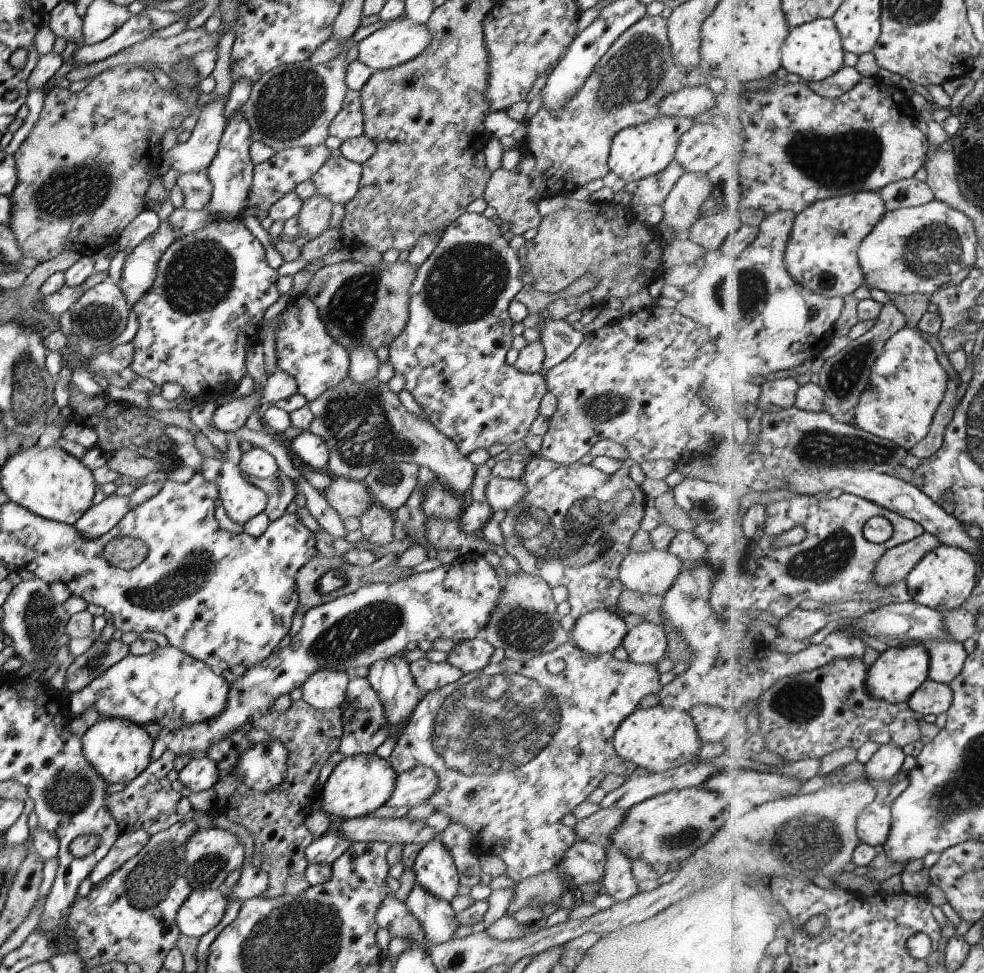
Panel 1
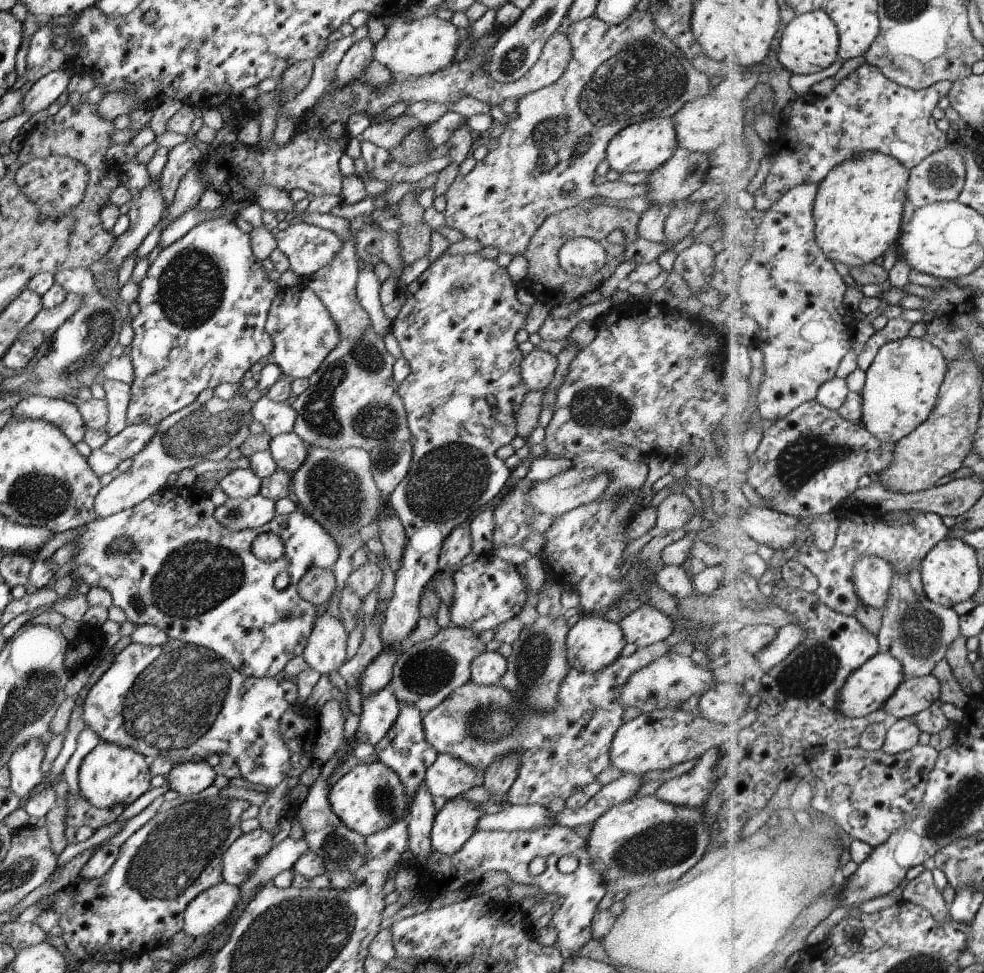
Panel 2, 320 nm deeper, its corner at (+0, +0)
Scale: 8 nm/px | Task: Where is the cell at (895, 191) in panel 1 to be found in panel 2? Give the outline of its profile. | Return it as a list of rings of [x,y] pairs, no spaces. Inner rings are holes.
[[[949,145],[912,168],[907,196],[916,210],[941,201],[957,201],[965,185],[966,161],[957,152],[957,147]]]

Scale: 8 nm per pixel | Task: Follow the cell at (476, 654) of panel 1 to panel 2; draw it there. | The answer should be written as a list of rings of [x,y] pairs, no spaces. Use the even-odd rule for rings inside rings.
[[[483,651],[470,664],[470,681],[478,685],[489,686],[499,682],[506,671],[506,658],[497,651]]]

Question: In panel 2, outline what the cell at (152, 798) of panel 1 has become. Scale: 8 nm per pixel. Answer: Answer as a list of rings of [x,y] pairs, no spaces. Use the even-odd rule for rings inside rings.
[[[69,792],[65,796],[65,802],[64,826],[89,827],[94,831],[111,824],[125,808],[122,805],[115,805],[111,808],[98,809],[81,795],[75,796]]]

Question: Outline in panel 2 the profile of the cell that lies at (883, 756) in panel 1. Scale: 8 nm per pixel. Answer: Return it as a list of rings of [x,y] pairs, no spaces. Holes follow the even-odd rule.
[[[913,717],[892,721],[888,725],[885,741],[881,748],[892,755],[905,752],[917,745],[921,731],[921,727]]]

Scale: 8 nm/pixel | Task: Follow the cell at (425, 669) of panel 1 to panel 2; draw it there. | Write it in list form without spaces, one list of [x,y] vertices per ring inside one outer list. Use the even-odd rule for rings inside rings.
[[[449,622],[445,628],[439,628],[433,638],[410,645],[393,663],[387,688],[399,703],[414,706],[423,716],[455,688],[470,680],[471,661],[485,651],[485,643],[476,634]]]

